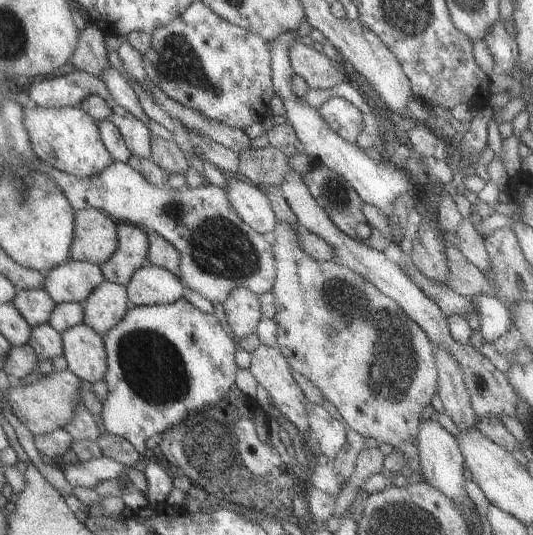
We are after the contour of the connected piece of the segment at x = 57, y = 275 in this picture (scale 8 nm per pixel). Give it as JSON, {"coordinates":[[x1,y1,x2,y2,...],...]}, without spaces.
{"coordinates":[[67,258,61,265,44,271,43,289,56,303,82,302,105,280,100,265]]}

